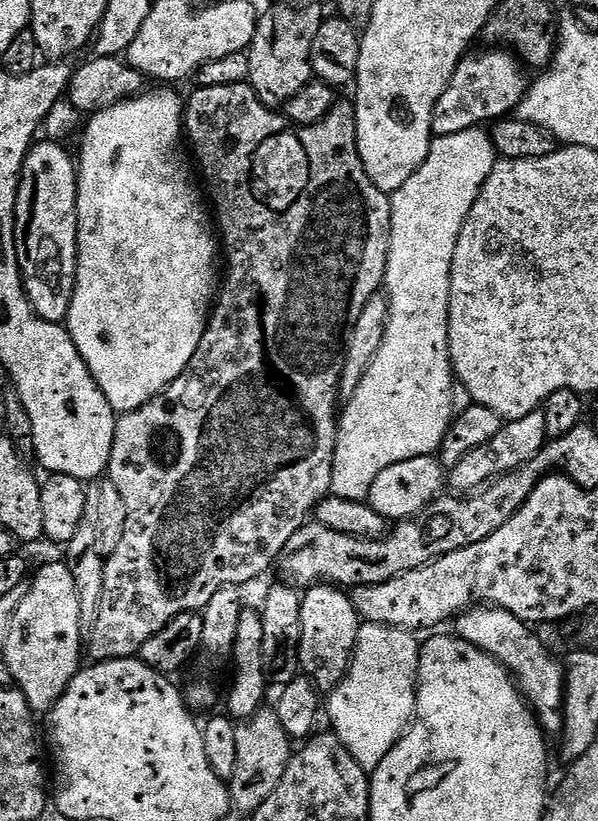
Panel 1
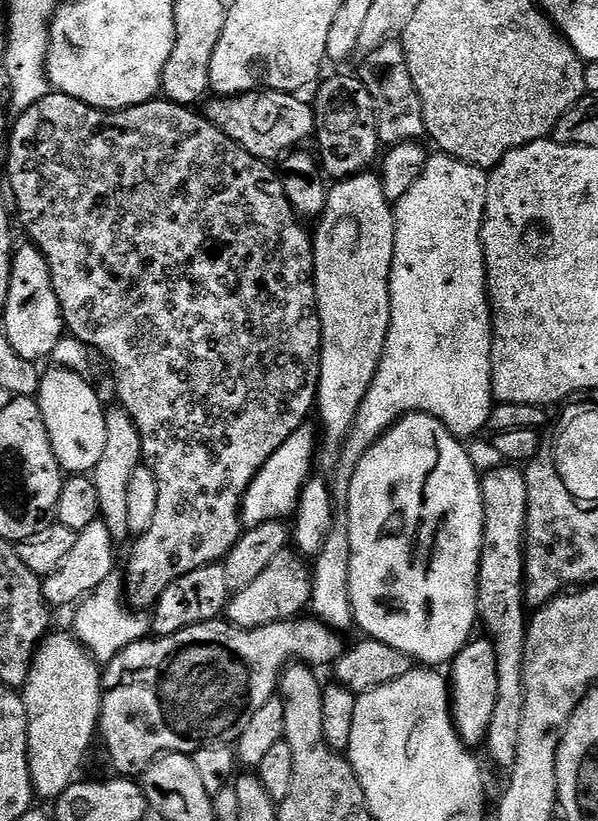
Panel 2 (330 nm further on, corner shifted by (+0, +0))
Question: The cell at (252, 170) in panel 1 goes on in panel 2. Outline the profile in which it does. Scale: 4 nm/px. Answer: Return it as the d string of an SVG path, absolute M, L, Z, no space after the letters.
M49 91L48 96L42 98L42 102L34 102L34 106L30 106L30 110L21 112L15 117L10 128L6 155L8 155L8 180L12 183L13 194L16 195L16 204L14 200L15 215L16 212L20 215L20 224L24 227L25 234L28 235L27 239L36 245L36 249L43 254L50 266L50 278L54 282L54 294L58 294L60 317L64 319L65 329L75 340L81 340L83 344L88 345L89 349L96 351L97 348L108 359L108 364L112 367L110 376L114 381L114 392L118 397L119 407L125 408L130 414L130 418L134 418L140 435L140 454L143 463L151 470L158 482L158 510L154 510L154 522L150 522L148 529L135 537L136 545L133 546L132 553L128 556L128 569L122 572L122 583L127 603L137 609L148 610L155 605L157 598L162 594L162 590L166 590L166 586L170 586L170 582L182 578L182 574L190 574L190 570L198 570L207 564L223 561L224 557L228 555L228 551L240 541L242 535L240 505L244 502L244 495L250 486L250 482L258 474L267 459L313 415L316 407L316 387L320 381L320 315L316 309L313 237L310 235L309 229L307 232L303 228L305 225L301 223L296 212L290 206L277 169L275 172L272 169L275 167L269 161L254 158L249 152L242 150L242 146L238 146L238 142L234 142L226 134L222 134L222 130L215 128L199 111L182 104L173 104L167 98L149 100L147 104L139 104L133 108L105 110L92 108L86 102L82 102L78 98L70 98L61 92Z

